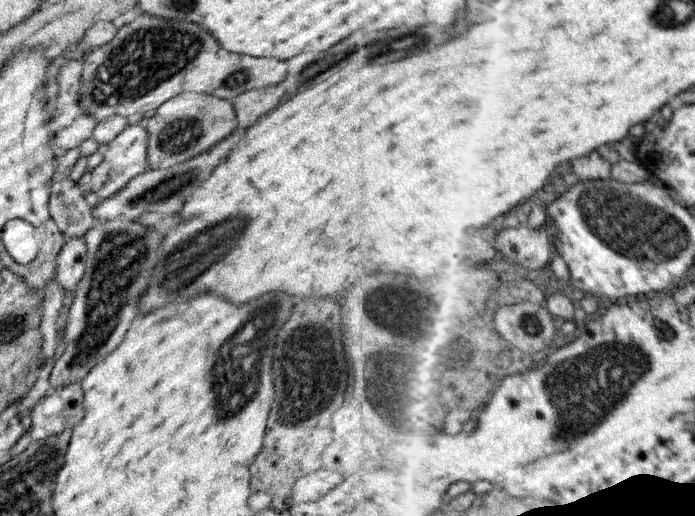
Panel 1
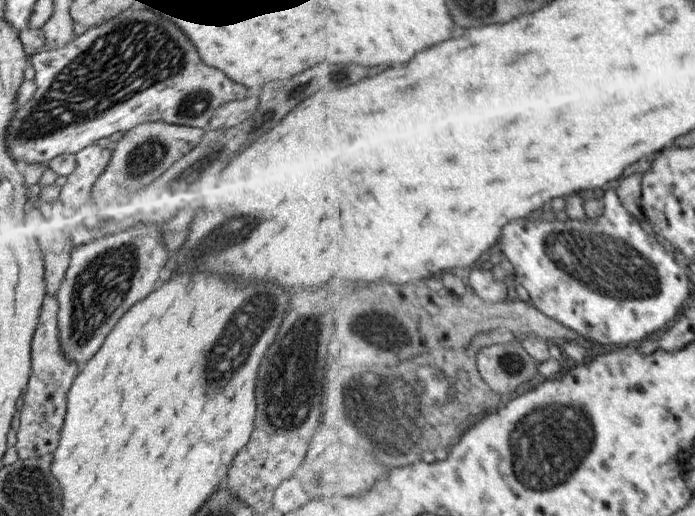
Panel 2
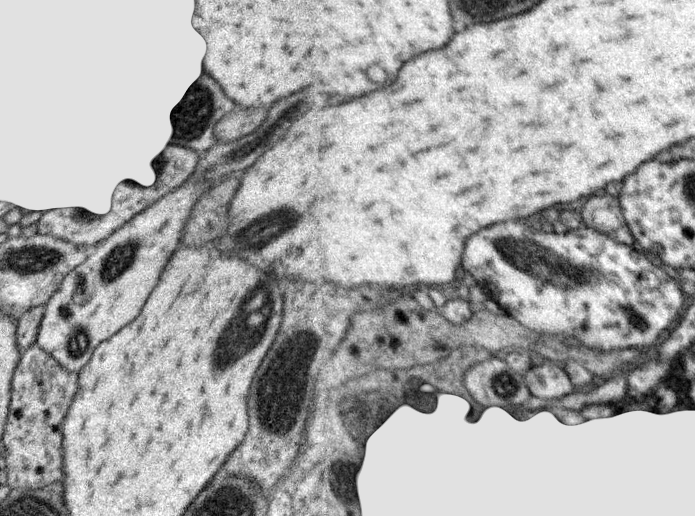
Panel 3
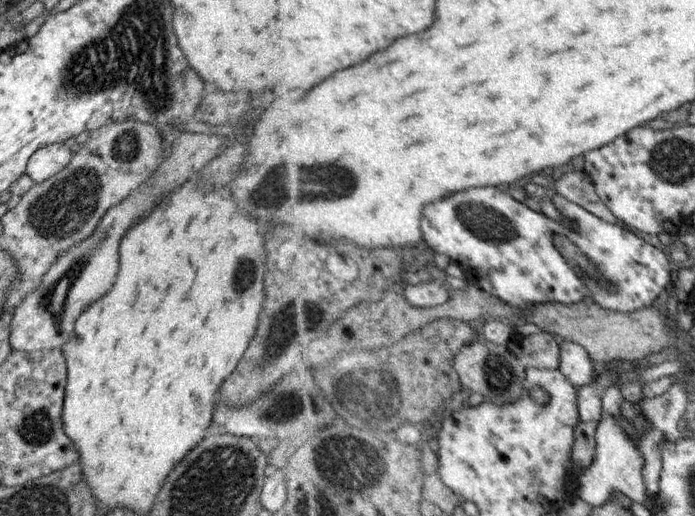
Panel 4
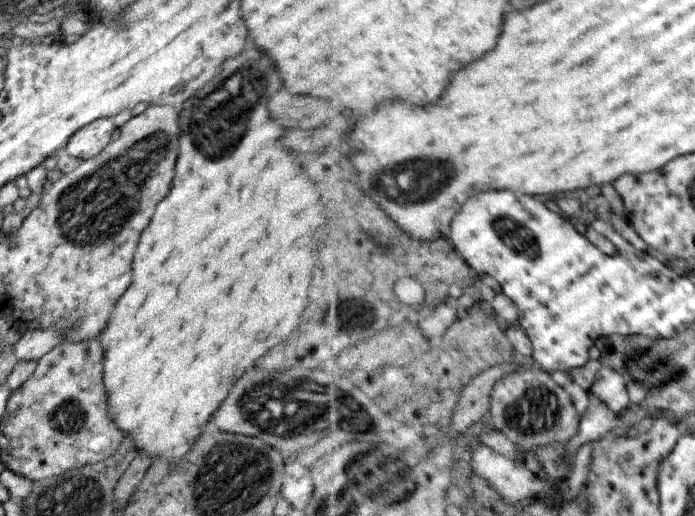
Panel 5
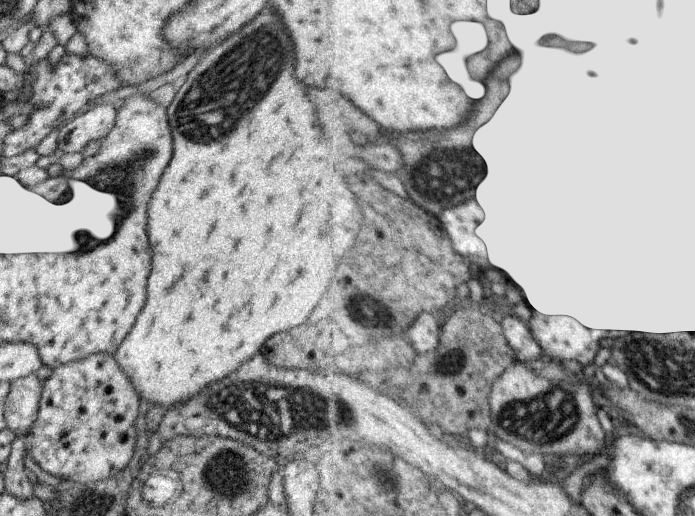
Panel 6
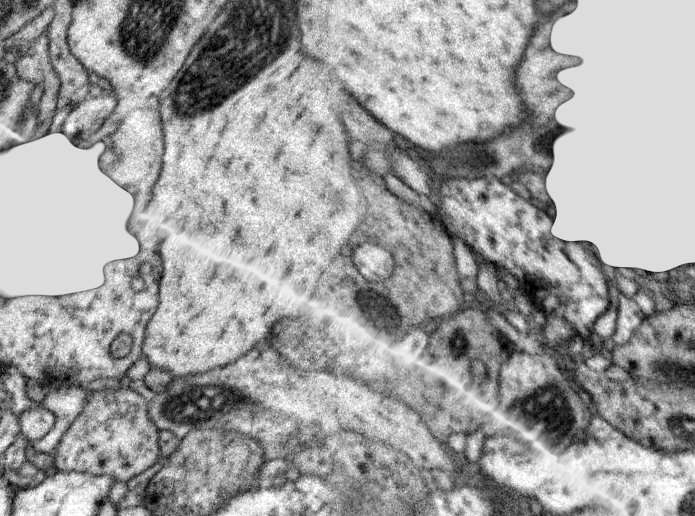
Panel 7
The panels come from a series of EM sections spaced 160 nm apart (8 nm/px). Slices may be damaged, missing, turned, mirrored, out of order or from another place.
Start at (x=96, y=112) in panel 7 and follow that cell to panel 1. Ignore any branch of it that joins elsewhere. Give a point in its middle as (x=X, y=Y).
(x=127, y=156)

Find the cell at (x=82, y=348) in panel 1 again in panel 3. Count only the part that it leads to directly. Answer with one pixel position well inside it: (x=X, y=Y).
(x=120, y=273)

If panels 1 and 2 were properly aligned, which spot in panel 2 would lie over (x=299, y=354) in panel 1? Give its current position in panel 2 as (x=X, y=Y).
(x=276, y=372)

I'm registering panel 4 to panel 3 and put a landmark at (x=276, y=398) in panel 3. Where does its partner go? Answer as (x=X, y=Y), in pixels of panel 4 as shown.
(x=256, y=378)

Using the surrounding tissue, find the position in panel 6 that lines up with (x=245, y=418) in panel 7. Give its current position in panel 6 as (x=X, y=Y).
(x=240, y=415)

